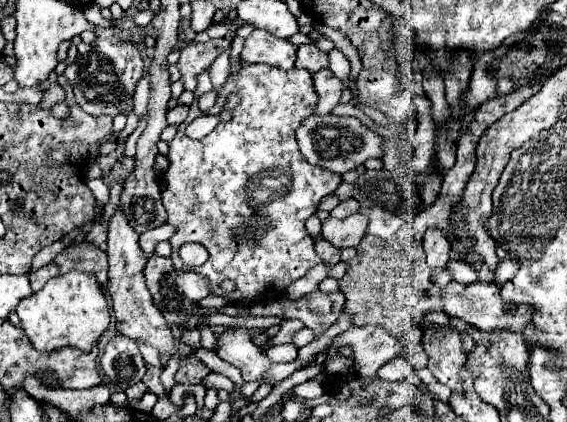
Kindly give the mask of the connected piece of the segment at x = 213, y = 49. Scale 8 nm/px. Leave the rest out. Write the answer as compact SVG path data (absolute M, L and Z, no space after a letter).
M219 38L219 40L209 40L209 42L187 42L181 50L179 50L179 62L177 68L181 72L181 82L185 84L185 90L195 90L195 76L205 70L207 66L211 66L215 62L215 58L223 52L231 48L231 40L229 38Z

